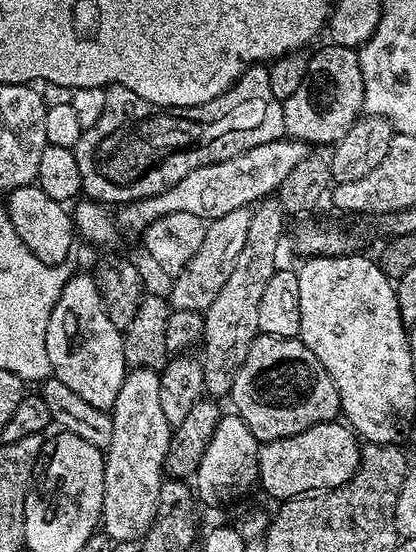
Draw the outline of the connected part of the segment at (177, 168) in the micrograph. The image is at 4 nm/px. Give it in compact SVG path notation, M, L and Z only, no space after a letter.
M261 63L249 66L223 95L211 99L211 103L195 107L162 107L135 95L135 91L130 89L121 89L119 95L121 97L106 96L103 115L99 115L93 127L82 132L81 138L72 148L79 163L84 196L113 207L159 195L175 187L183 175L191 175L195 167L223 163L223 159L243 155L243 151L251 151L251 147L259 147L259 143L279 141L286 136L283 102L275 99L275 91L271 91L269 69Z

